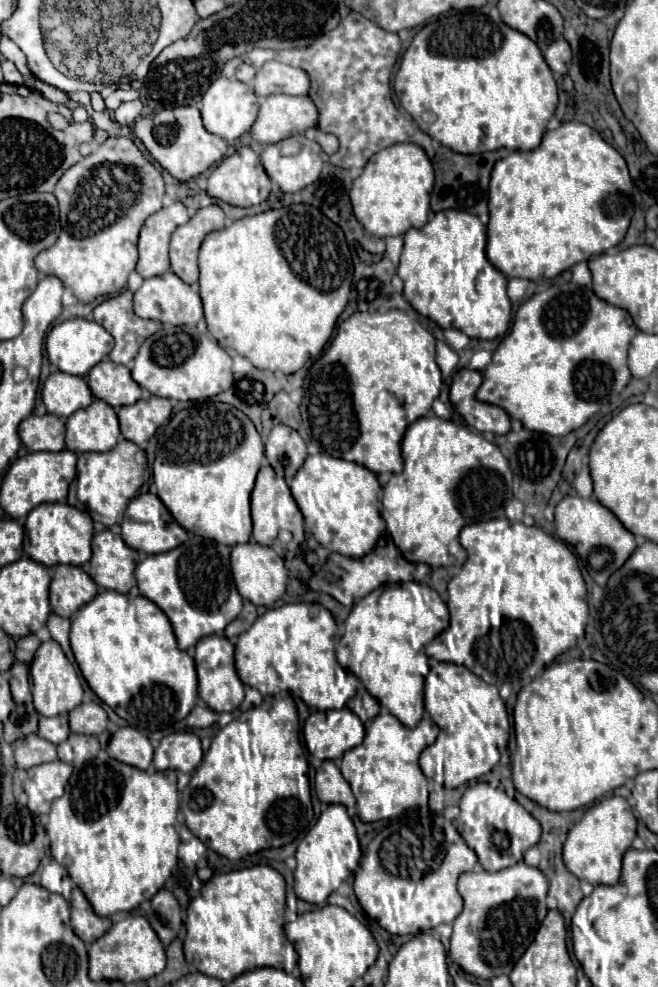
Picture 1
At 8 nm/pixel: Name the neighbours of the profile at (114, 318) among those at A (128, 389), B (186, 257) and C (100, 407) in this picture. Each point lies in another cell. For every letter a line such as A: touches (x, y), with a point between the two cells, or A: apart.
A: touches (123, 364)
B: apart
C: apart

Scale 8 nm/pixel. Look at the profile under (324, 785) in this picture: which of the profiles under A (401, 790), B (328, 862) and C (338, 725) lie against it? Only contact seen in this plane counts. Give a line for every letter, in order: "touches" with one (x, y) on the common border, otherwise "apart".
A: touches (347, 783)
B: touches (336, 803)
C: touches (328, 759)

